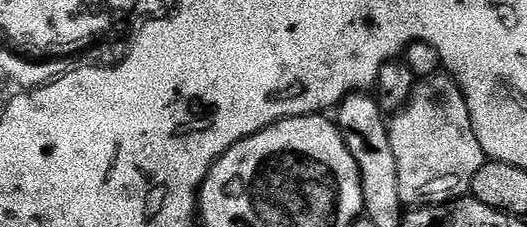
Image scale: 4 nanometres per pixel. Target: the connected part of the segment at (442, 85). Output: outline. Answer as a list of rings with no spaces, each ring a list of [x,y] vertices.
[[[446,73],[416,82],[406,107],[390,120],[387,136],[397,157],[401,201],[407,209],[438,207],[464,198],[485,162],[463,89]]]

